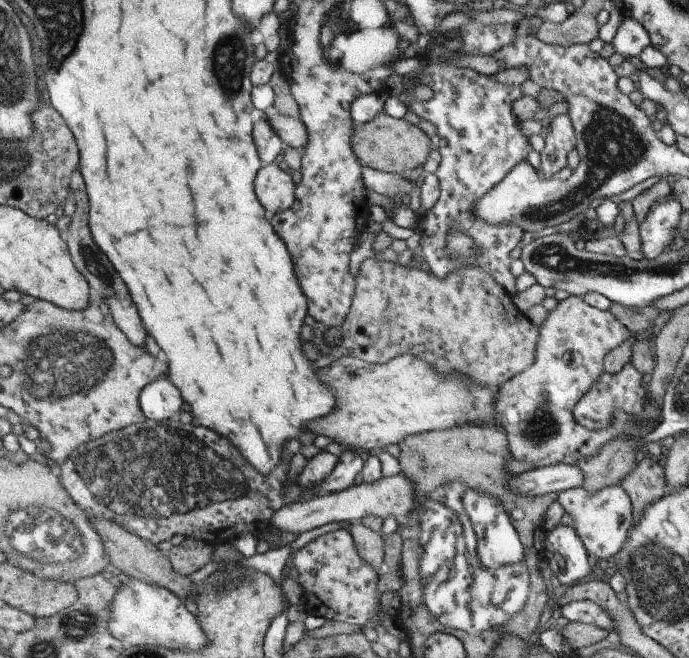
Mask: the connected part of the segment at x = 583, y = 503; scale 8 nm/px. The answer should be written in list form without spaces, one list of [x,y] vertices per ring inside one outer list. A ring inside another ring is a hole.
[[[613,485],[600,491],[577,487],[562,493],[559,502],[572,517],[574,522],[572,526],[582,538],[589,556],[594,561],[608,560],[622,551],[629,529],[633,526],[633,511],[629,497],[619,485]]]

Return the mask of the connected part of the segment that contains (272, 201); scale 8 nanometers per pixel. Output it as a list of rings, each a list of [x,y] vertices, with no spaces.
[[[273,164],[262,168],[256,178],[256,188],[260,192],[260,200],[268,204],[270,212],[285,212],[297,202],[298,186],[291,176],[291,170],[284,165]]]

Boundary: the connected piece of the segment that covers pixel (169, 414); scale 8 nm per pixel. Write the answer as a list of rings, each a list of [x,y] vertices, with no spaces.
[[[156,380],[141,396],[141,406],[147,419],[164,421],[178,416],[184,408],[180,388],[172,380]]]

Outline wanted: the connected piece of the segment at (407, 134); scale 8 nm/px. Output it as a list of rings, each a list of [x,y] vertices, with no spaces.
[[[384,112],[375,120],[368,122],[363,127],[356,126],[353,137],[353,148],[359,157],[360,165],[386,173],[410,173],[420,164],[426,164],[432,144],[436,148],[437,141],[432,139],[418,125],[410,124],[404,119],[398,119]]]

